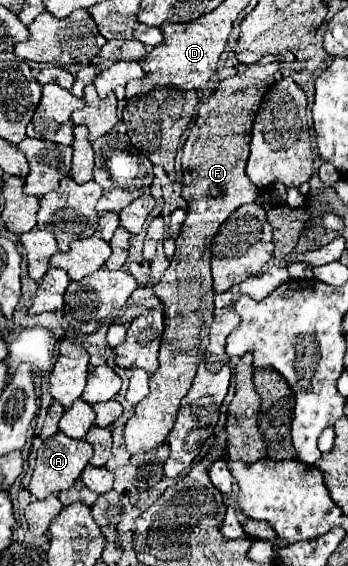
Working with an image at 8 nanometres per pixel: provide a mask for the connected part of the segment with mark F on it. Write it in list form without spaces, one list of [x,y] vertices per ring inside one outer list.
[[[266,63],[258,67],[250,67],[244,73],[236,73],[232,77],[226,77],[214,95],[200,105],[194,127],[190,129],[190,135],[182,147],[182,197],[188,203],[186,209],[186,219],[182,223],[182,231],[176,239],[176,253],[170,261],[170,267],[164,271],[160,281],[154,285],[154,295],[162,301],[164,305],[164,333],[160,341],[160,353],[158,353],[158,371],[150,377],[150,395],[144,397],[136,405],[136,413],[132,419],[128,419],[126,429],[124,429],[124,439],[126,439],[126,449],[134,453],[144,453],[160,447],[164,439],[168,437],[174,421],[176,421],[176,409],[180,405],[180,399],[184,393],[188,393],[192,379],[196,375],[196,365],[204,357],[204,349],[208,345],[208,325],[212,323],[212,313],[214,313],[214,289],[212,289],[212,275],[210,275],[210,243],[212,237],[216,235],[218,227],[234,213],[240,205],[254,203],[256,197],[262,193],[248,181],[246,175],[246,161],[250,155],[250,135],[252,135],[252,125],[256,119],[256,113],[260,109],[260,103],[264,99],[264,93],[268,87],[272,87],[278,79],[284,77],[282,71],[300,71],[304,65],[284,65],[284,63]]]

